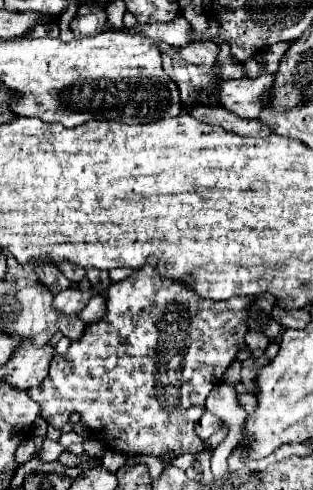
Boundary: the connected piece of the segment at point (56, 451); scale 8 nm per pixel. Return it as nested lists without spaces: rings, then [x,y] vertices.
[[[45,439],[43,441],[43,447],[41,447],[41,453],[39,453],[39,459],[49,463],[49,461],[57,461],[57,457],[61,455],[63,447],[57,443],[57,441],[51,441],[51,439]]]

